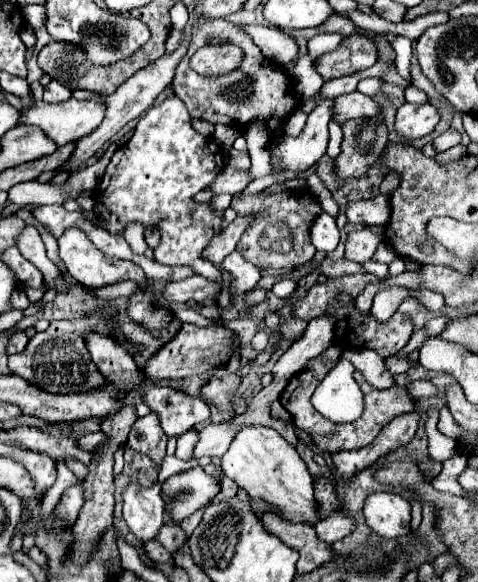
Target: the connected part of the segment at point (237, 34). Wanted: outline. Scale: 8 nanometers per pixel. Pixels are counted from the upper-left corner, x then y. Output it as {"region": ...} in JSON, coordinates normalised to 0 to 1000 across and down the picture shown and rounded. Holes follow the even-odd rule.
{"region":[[[416,34],[395,89],[370,113],[362,151],[366,151],[366,162],[387,175],[400,203],[421,203],[441,213],[471,213],[471,216],[504,220],[504,223],[533,213],[542,220],[559,220],[563,237],[575,237],[584,223],[592,223],[596,203],[626,182],[626,162],[617,158],[609,137],[613,134],[600,127],[600,120],[592,120],[588,113],[554,100],[546,86],[529,76],[525,62],[508,55],[504,48],[496,48],[496,41],[483,41],[475,34]],[[429,76],[500,79],[513,89],[504,113],[462,131],[425,131],[404,124],[395,117],[395,103]]]}

